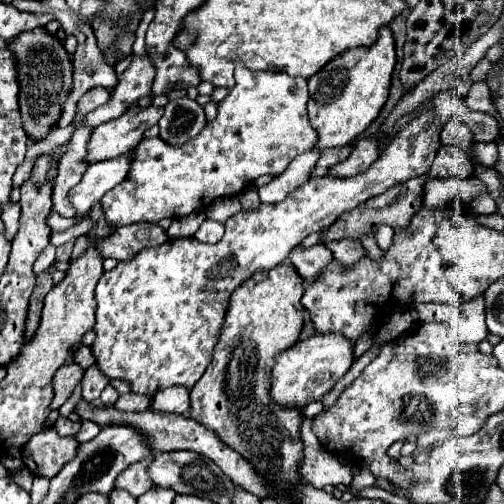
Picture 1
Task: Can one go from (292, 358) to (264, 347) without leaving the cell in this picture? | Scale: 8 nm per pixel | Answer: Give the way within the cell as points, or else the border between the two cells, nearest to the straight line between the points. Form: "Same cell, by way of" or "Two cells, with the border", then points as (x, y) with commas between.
Two cells, with the border (298, 340), (290, 349), (276, 354), (269, 391), (273, 401), (276, 401), (281, 407), (302, 410)

